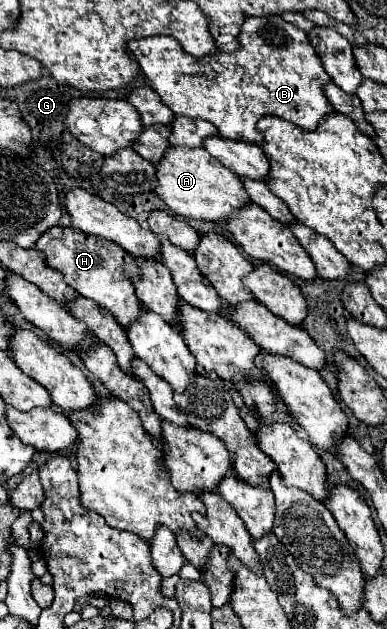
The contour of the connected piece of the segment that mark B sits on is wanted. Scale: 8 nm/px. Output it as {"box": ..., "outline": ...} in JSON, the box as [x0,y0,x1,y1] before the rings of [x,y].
{"box":[129,17,335,145],"outline":[[[249,17],[243,23],[241,35],[239,35],[241,49],[235,53],[223,53],[217,51],[213,55],[207,55],[203,59],[191,57],[177,39],[157,35],[147,39],[133,39],[129,41],[129,49],[133,51],[137,63],[141,65],[141,71],[147,79],[151,79],[153,89],[159,93],[165,105],[177,115],[193,117],[193,119],[205,119],[211,121],[221,137],[243,141],[251,145],[263,143],[263,133],[257,129],[257,121],[267,115],[281,117],[301,129],[315,131],[319,121],[331,113],[335,113],[331,101],[323,93],[323,87],[331,77],[325,73],[323,63],[311,45],[307,33],[295,29],[295,25],[283,21],[281,17]]]}

